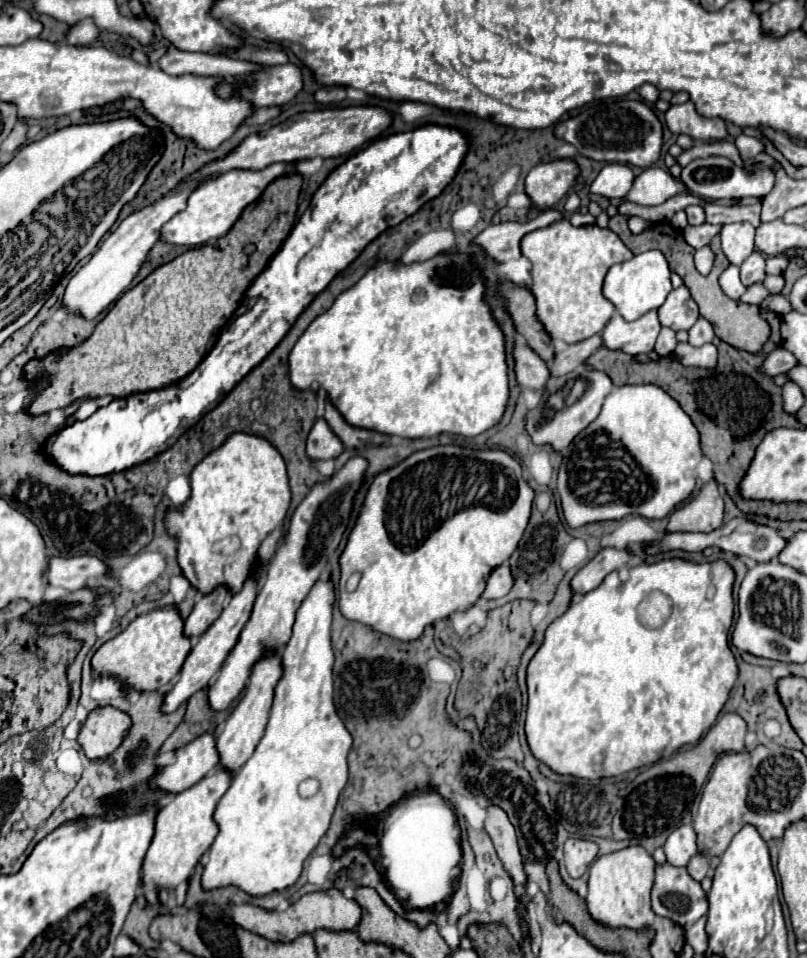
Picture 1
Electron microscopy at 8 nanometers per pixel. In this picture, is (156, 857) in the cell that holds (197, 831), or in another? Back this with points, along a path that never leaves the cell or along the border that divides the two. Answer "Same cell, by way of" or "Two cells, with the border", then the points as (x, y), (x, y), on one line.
Same cell, by way of (175, 840)

